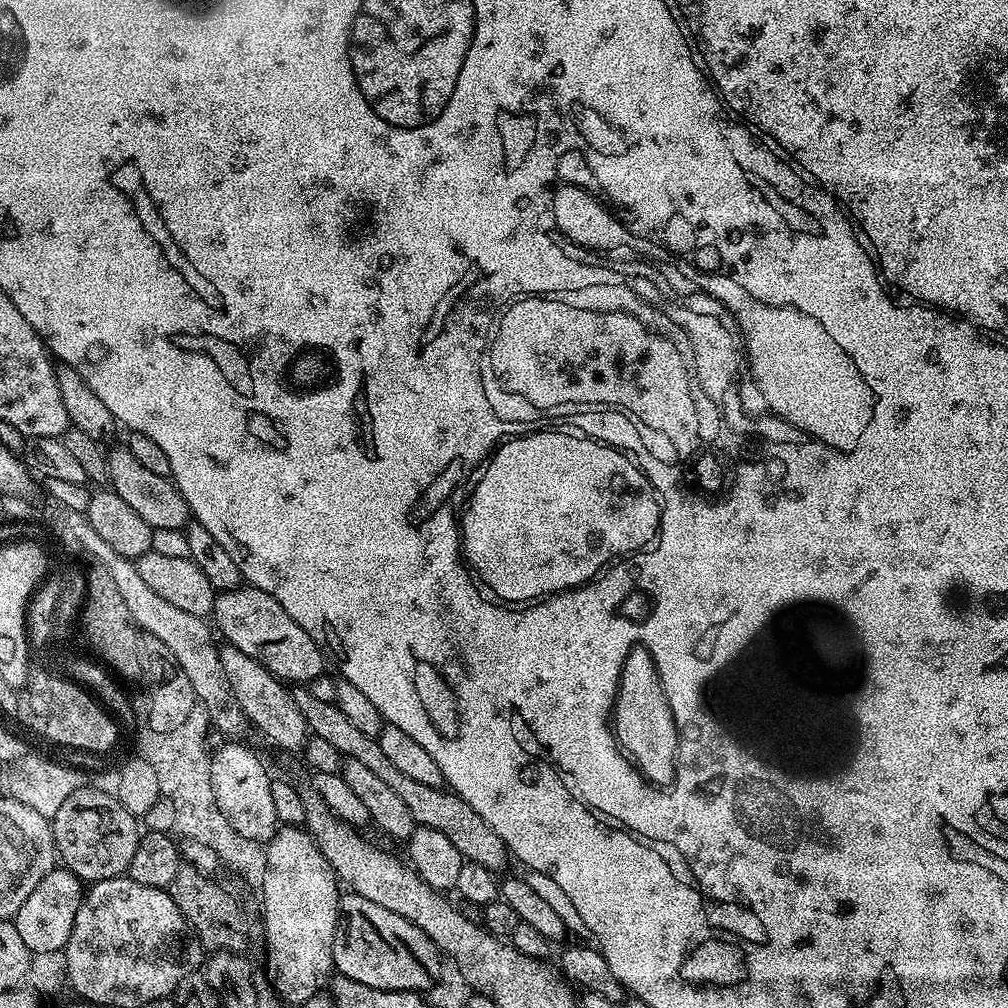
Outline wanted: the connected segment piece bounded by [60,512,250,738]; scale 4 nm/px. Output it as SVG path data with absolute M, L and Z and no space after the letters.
M70 512L63 517L65 520L60 524L60 532L72 544L77 544L84 552L89 552L93 556L97 565L104 565L106 570L110 572L114 578L115 585L118 586L119 593L122 594L123 601L126 602L127 609L134 622L144 628L150 634L154 634L154 638L158 638L158 642L162 642L166 646L166 650L170 650L170 654L174 654L174 658L182 666L182 671L186 674L186 678L190 678L190 686L194 686L194 694L198 701L199 707L208 711L208 718L213 729L216 728L224 735L224 738L240 738L244 731L249 731L250 725L244 711L238 706L238 702L234 698L234 694L228 688L226 682L226 674L222 670L220 662L220 649L217 641L212 641L213 629L210 627L209 621L202 616L194 614L186 614L186 610L178 610L178 606L173 606L171 602L166 602L166 598L160 597L154 590L150 590L148 583L144 581L138 574L135 563L126 558L122 558L118 554L114 554L114 550L110 550L110 546L106 546L106 541L100 537L94 530L94 526L88 524L87 515Z

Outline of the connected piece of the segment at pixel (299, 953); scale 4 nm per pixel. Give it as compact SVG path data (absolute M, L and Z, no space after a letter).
M284 826L266 845L264 891L264 944L268 947L268 972L276 992L288 1004L303 1006L321 991L320 983L330 972L332 934L338 926L338 880L307 831Z

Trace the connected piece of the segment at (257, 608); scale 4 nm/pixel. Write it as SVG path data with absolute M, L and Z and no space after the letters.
M241 586L239 588L232 588L229 592L219 593L216 597L216 603L214 605L214 617L216 616L215 627L218 629L220 627L220 632L224 635L223 639L229 644L233 644L238 650L242 650L242 654L246 654L250 658L254 658L258 661L260 665L266 669L267 672L272 673L277 680L281 682L289 682L288 680L293 680L291 683L296 686L307 685L315 676L321 675L325 671L324 660L326 661L325 653L316 645L314 638L310 638L310 634L306 634L306 630L302 630L302 626L298 626L298 622L294 622L294 618L290 618L290 614L286 614L286 610L282 610L282 606L276 601L274 597L270 594L266 594L260 588L253 588L251 586Z

